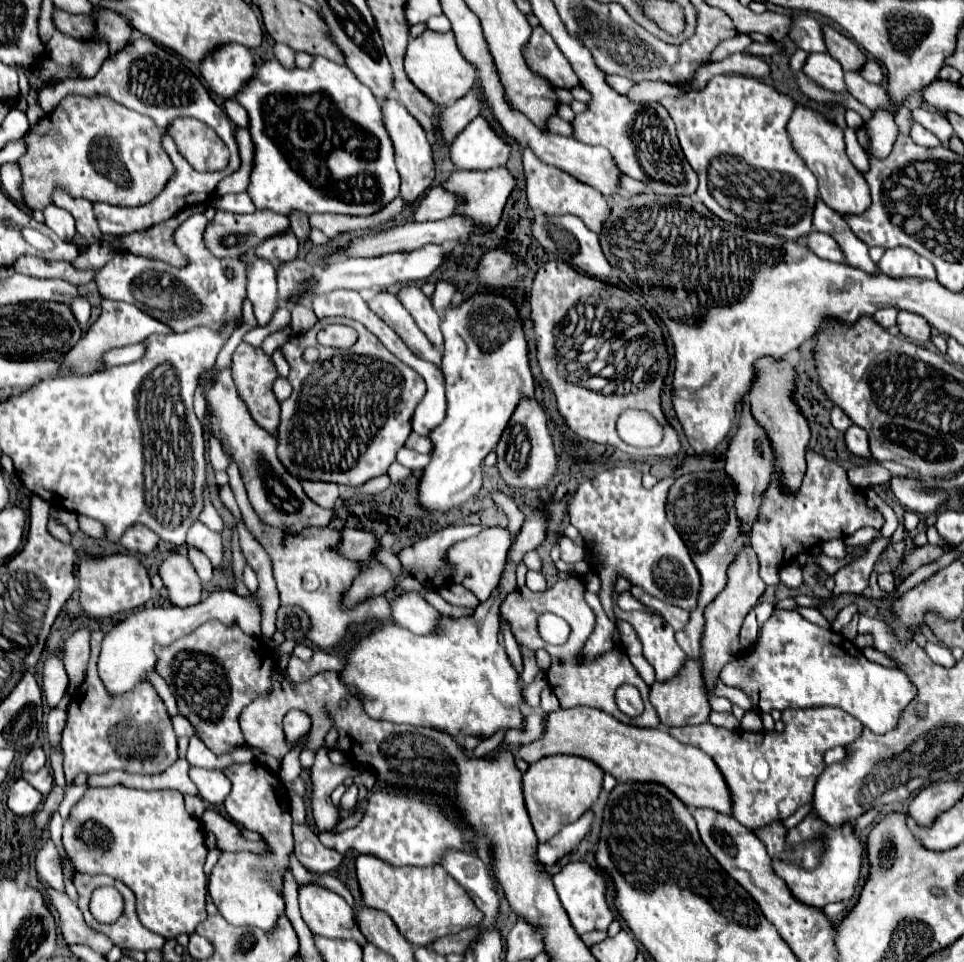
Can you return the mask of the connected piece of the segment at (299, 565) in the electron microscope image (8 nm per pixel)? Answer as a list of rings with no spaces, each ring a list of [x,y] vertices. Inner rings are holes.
[[[232,460],[228,466],[228,476],[230,476],[230,486],[238,500],[238,508],[242,512],[246,528],[264,546],[264,550],[268,552],[272,560],[272,572],[274,572],[274,580],[280,592],[280,604],[298,606],[308,614],[310,630],[304,634],[306,640],[310,640],[318,648],[330,650],[344,640],[350,624],[366,624],[370,620],[378,620],[378,622],[392,620],[392,606],[384,594],[366,598],[364,602],[352,608],[342,608],[344,594],[352,586],[352,580],[360,574],[360,562],[348,560],[336,552],[336,546],[342,542],[338,530],[324,526],[324,528],[304,528],[298,534],[284,534],[280,532],[280,528],[272,528],[256,516],[256,512],[248,504],[248,496],[244,492],[240,472],[232,464]]]

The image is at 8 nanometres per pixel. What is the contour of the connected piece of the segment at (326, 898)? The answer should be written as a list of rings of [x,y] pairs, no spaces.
[[[306,884],[300,886],[298,900],[302,918],[314,934],[322,934],[326,938],[356,940],[360,946],[366,944],[366,938],[352,920],[350,906],[336,892],[320,884]]]

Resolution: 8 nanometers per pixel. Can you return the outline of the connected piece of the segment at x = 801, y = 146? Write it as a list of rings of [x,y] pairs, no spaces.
[[[798,106],[788,122],[788,134],[792,136],[796,152],[804,158],[810,172],[816,176],[818,192],[820,192],[822,200],[832,210],[846,216],[846,214],[862,214],[864,210],[870,208],[870,202],[872,202],[870,188],[868,188],[864,176],[848,160],[846,146],[844,146],[844,134],[836,124],[818,116],[810,108]]]

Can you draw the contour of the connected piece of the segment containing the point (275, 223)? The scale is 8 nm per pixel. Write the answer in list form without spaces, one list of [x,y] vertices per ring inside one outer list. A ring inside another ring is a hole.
[[[218,210],[214,220],[208,222],[204,240],[208,244],[208,250],[214,256],[226,258],[226,256],[242,256],[248,252],[254,252],[254,248],[274,236],[286,234],[290,230],[290,220],[286,216],[276,216],[276,212],[264,212],[264,210],[256,210],[252,214],[234,214],[234,212],[226,212],[226,210]]]

